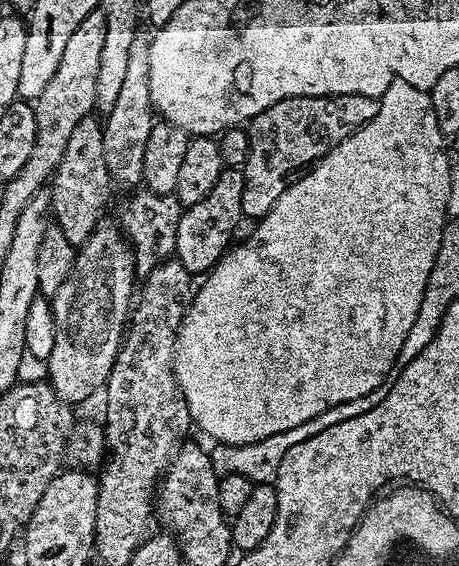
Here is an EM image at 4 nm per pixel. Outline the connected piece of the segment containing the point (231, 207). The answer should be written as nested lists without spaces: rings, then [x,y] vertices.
[[[223,168],[220,179],[216,179],[212,191],[200,199],[200,203],[183,208],[180,227],[176,227],[176,243],[173,256],[192,275],[205,275],[226,254],[235,240],[234,232],[244,221],[242,200],[244,199],[244,175],[242,169]]]

